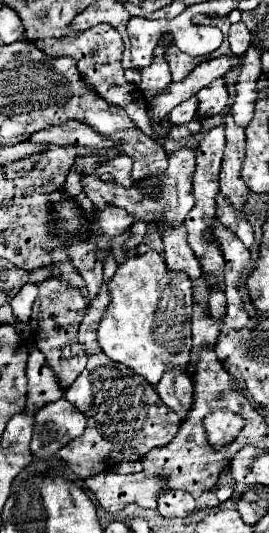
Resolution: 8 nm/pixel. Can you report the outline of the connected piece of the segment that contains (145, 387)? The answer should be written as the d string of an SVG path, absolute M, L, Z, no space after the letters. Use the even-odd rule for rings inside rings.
M110 257L104 267L104 279L106 279L104 287L100 289L98 297L92 301L92 309L84 317L78 331L80 343L92 349L86 353L88 365L82 371L82 375L64 393L64 397L88 417L84 435L80 435L72 443L68 443L68 447L62 447L58 451L58 457L64 459L80 479L96 475L98 471L106 471L120 461L140 461L150 449L170 443L180 427L180 417L162 403L156 389L150 383L146 383L144 377L138 377L132 371L128 371L128 375L122 375L118 371L118 363L110 361L100 351L100 347L96 347L94 329L102 315L100 311L108 303L106 283L108 283L108 277L114 275L116 267L118 263ZM106 371L110 371L112 377L106 377Z

